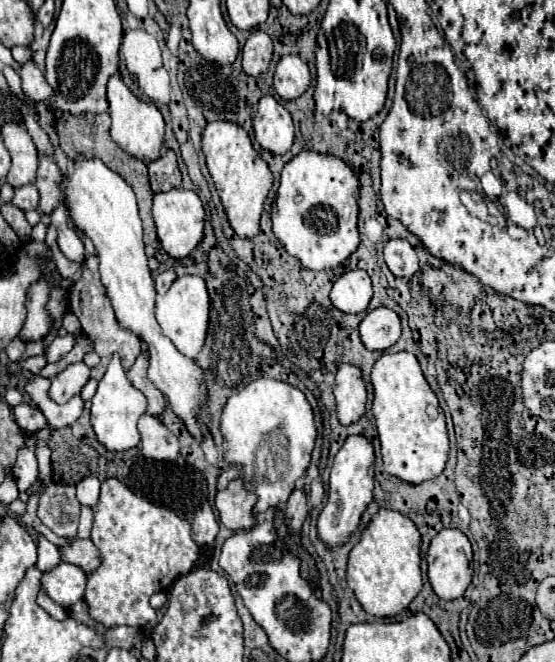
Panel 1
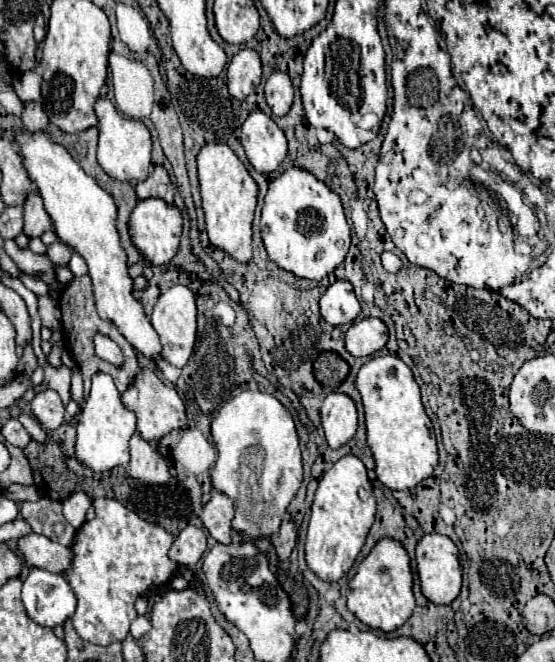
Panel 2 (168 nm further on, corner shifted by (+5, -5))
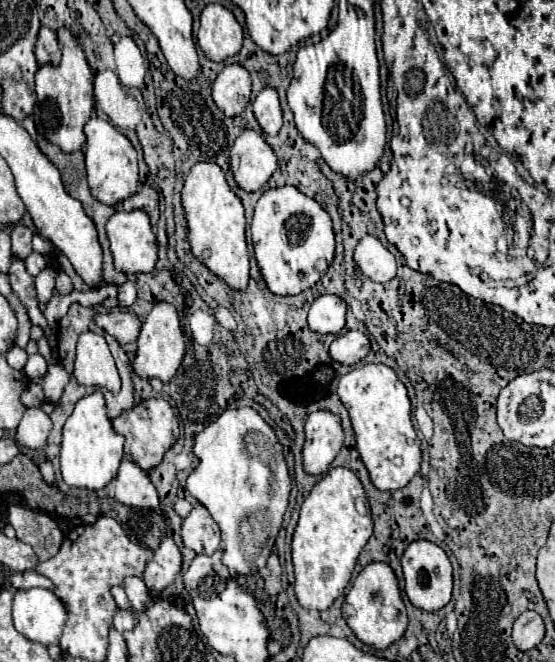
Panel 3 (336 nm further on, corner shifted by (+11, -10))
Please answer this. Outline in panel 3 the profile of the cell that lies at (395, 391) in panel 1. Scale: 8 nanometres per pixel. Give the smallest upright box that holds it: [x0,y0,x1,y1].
[338,363,422,491]

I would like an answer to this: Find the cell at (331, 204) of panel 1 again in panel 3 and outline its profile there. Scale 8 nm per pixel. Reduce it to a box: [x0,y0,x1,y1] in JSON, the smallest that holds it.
[252,185,336,295]

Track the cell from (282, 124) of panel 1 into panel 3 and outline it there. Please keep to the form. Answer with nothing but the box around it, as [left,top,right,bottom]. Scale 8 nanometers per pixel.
[230,129,278,189]

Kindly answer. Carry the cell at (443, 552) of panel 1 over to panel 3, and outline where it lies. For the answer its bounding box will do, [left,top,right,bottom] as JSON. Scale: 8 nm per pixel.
[402,541,452,611]

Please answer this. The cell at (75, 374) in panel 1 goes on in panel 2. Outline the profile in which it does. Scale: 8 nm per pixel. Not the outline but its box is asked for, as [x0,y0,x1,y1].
[30,388,66,430]

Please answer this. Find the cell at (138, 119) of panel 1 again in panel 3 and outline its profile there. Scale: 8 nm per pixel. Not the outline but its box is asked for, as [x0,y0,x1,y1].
[84,117,140,203]

